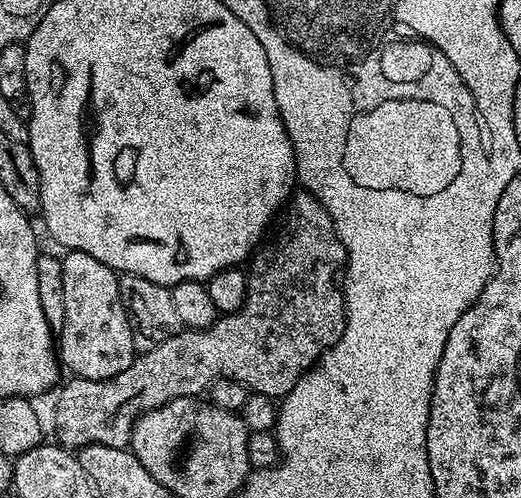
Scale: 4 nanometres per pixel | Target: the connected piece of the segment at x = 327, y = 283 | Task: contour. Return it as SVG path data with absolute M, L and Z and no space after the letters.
M298 191L289 198L282 211L282 220L283 219L284 227L273 243L270 244L269 247L267 247L267 245L261 246L259 250L251 256L250 264L252 263L252 271L250 270L250 274L248 275L248 288L244 294L244 304L236 311L221 314L215 323L211 323L211 325L204 327L201 331L191 329L181 329L177 331L174 337L162 341L162 345L158 345L149 351L139 352L136 358L133 359L130 369L122 369L122 373L118 373L114 377L110 377L109 379L69 378L69 383L66 384L64 388L61 386L59 390L55 392L55 395L57 394L55 442L65 449L89 447L92 443L104 443L107 447L127 448L132 441L134 425L145 411L166 405L178 397L186 397L187 395L193 397L203 396L205 392L211 388L212 382L218 378L242 381L248 386L249 392L258 395L271 395L273 397L288 395L290 389L294 389L294 385L302 376L319 361L320 356L335 345L338 341L338 337L342 337L342 329L344 328L344 284L342 282L342 272L347 264L348 254L333 227L332 219L326 213L326 209L308 192Z

